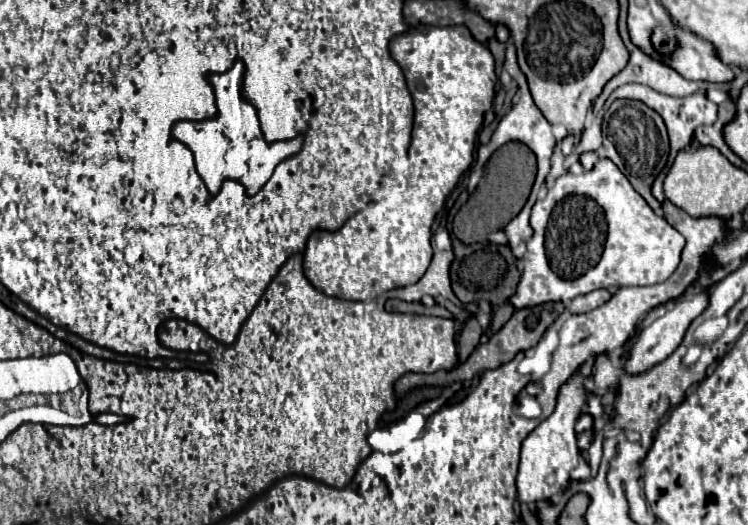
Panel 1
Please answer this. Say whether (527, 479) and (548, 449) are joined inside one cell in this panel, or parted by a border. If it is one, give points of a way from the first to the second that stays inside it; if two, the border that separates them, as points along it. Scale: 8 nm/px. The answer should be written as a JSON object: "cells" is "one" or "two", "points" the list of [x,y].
{"cells":"one","points":[[529,478]]}

